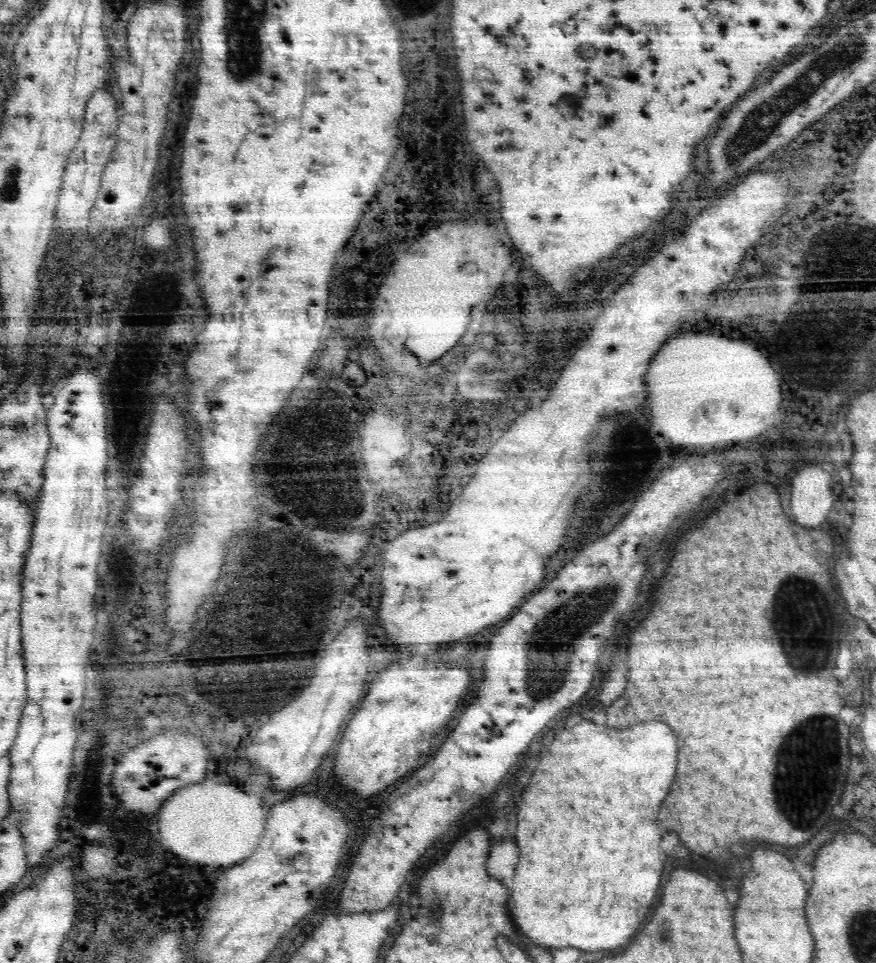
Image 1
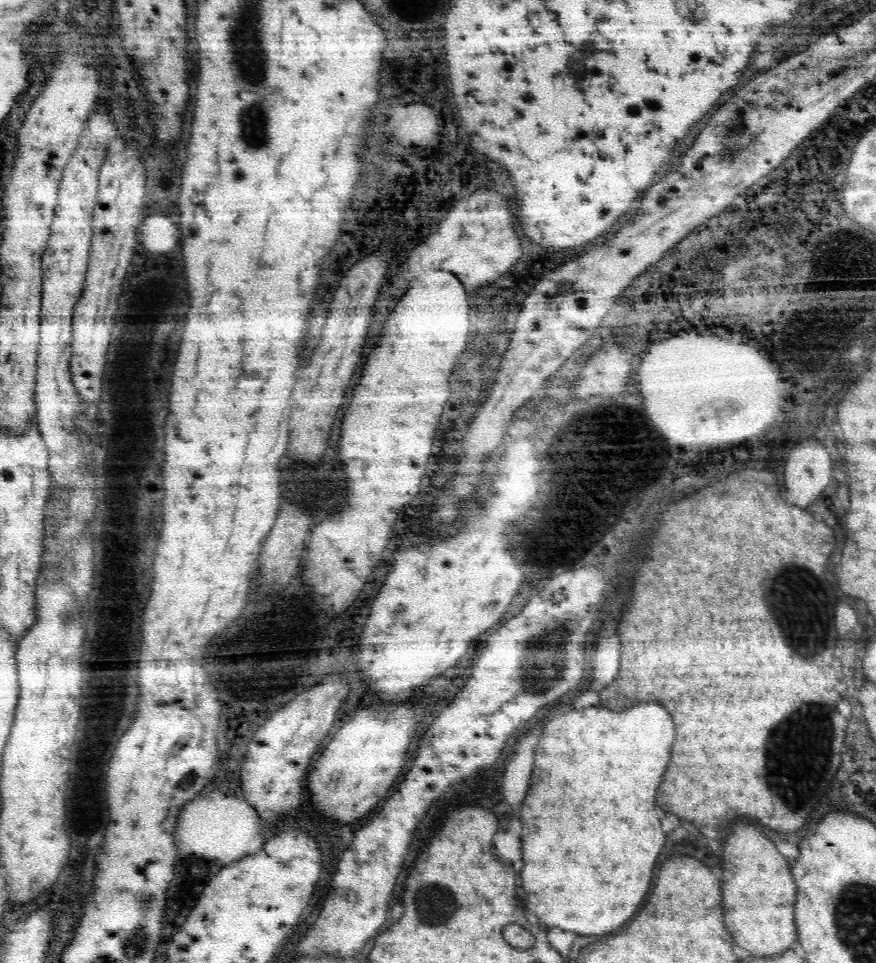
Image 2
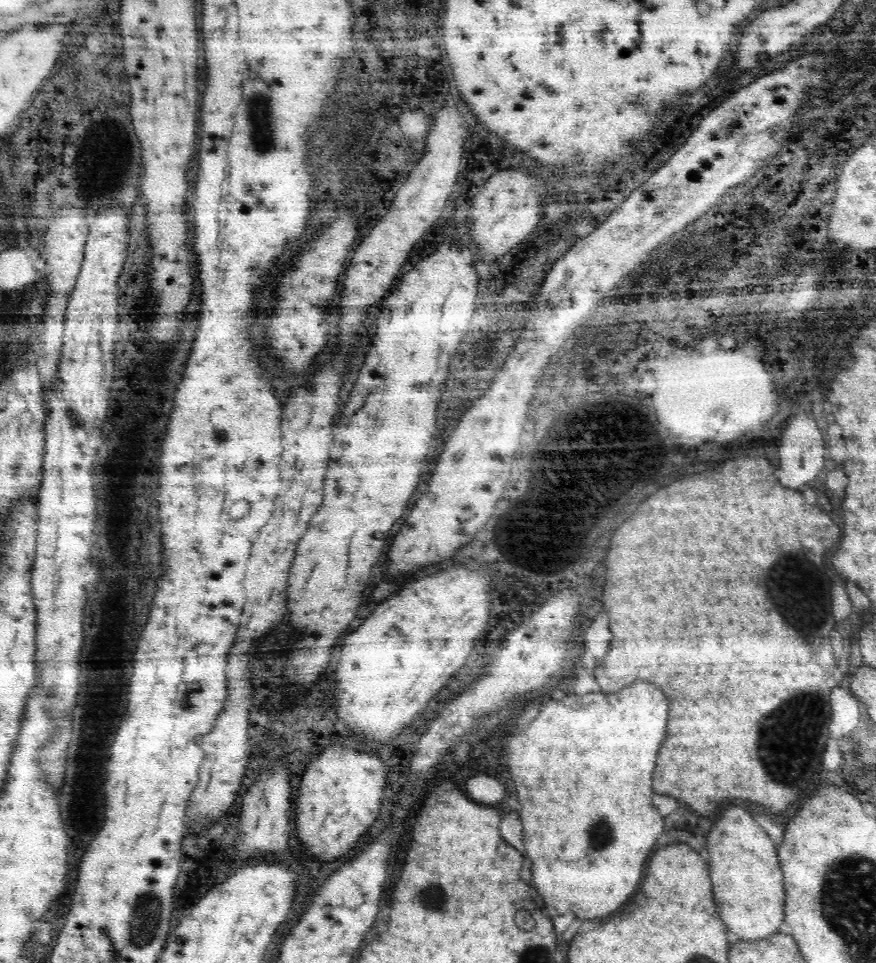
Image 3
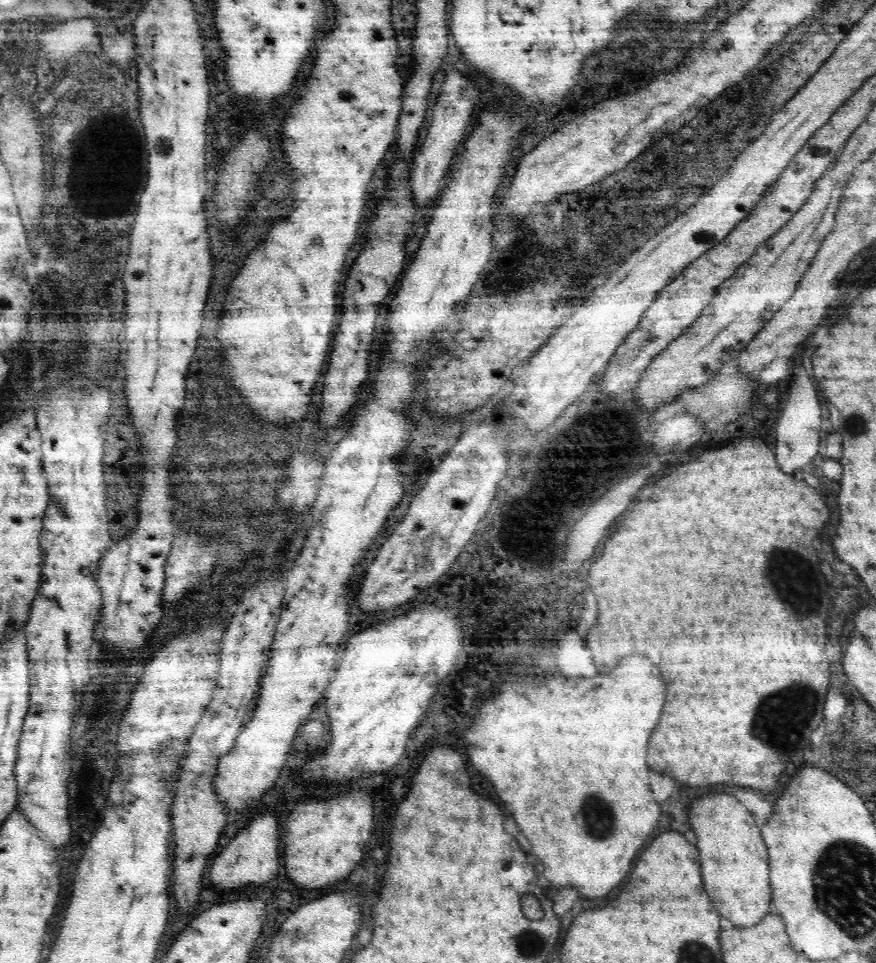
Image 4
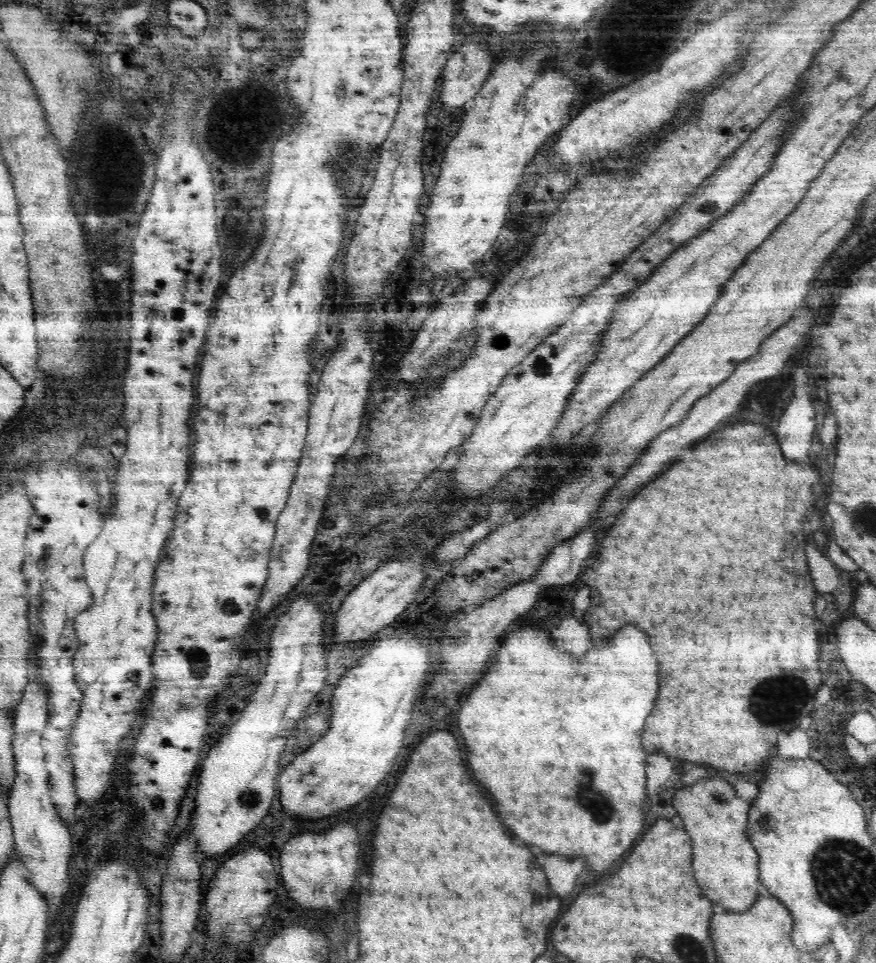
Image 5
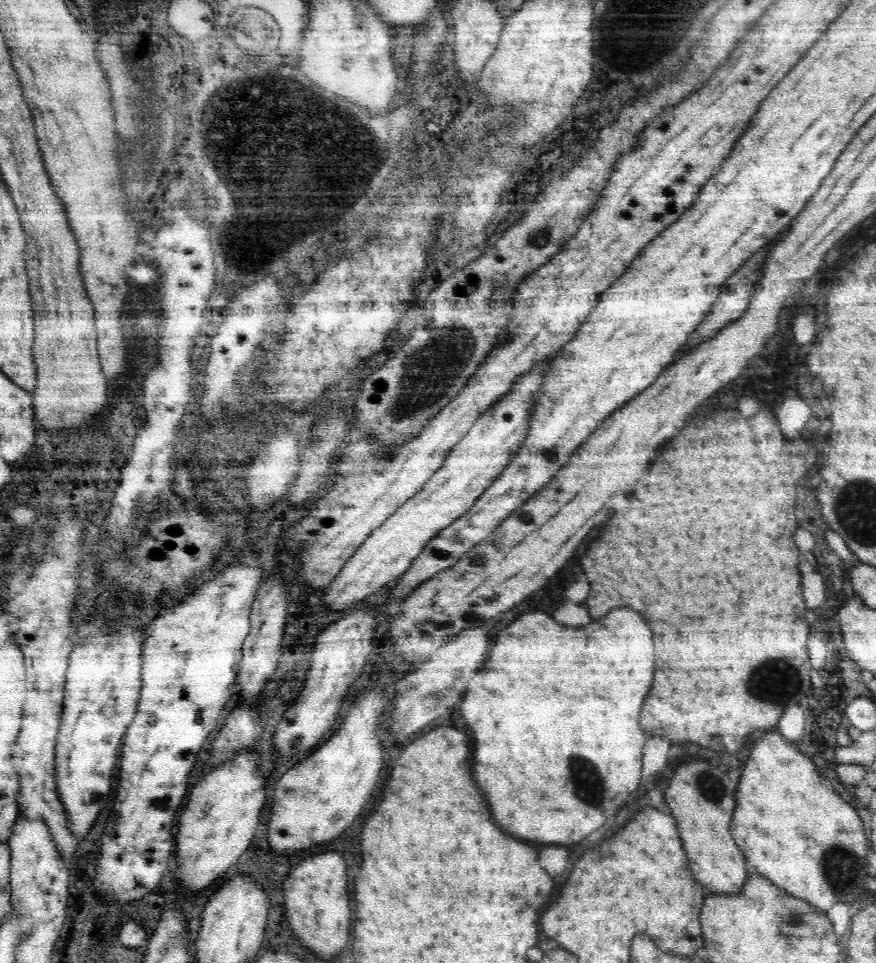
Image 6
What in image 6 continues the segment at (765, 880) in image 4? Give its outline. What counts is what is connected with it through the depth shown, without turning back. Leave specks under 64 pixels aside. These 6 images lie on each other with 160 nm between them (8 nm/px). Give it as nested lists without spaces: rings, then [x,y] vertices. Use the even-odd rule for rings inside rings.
[[[692,760],[676,770],[666,790],[666,802],[676,818],[684,850],[690,858],[690,868],[707,894],[736,896],[749,876],[746,857],[738,848],[730,824],[736,809],[734,785],[730,778],[708,762]]]

